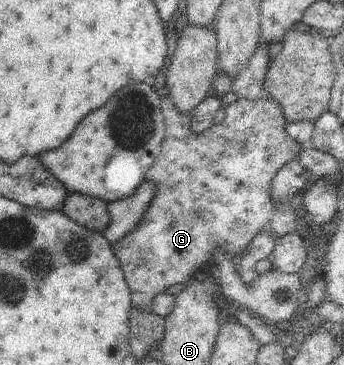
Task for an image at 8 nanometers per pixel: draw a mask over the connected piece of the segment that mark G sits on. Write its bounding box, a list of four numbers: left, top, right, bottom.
[112,95,305,313]

